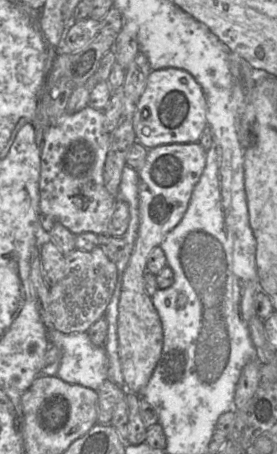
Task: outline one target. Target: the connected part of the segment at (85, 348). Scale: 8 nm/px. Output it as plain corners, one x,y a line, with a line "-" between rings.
117,276
115,291
105,310
104,317
108,323
108,330
104,346
94,345
90,341
87,332
64,334
56,329
47,330
47,337
50,346
55,346
62,352
61,363
56,374
56,376
61,380
72,384
79,384
95,391
106,379
111,380
119,386
124,385
118,353
117,336
118,305
121,294
122,278
123,276

